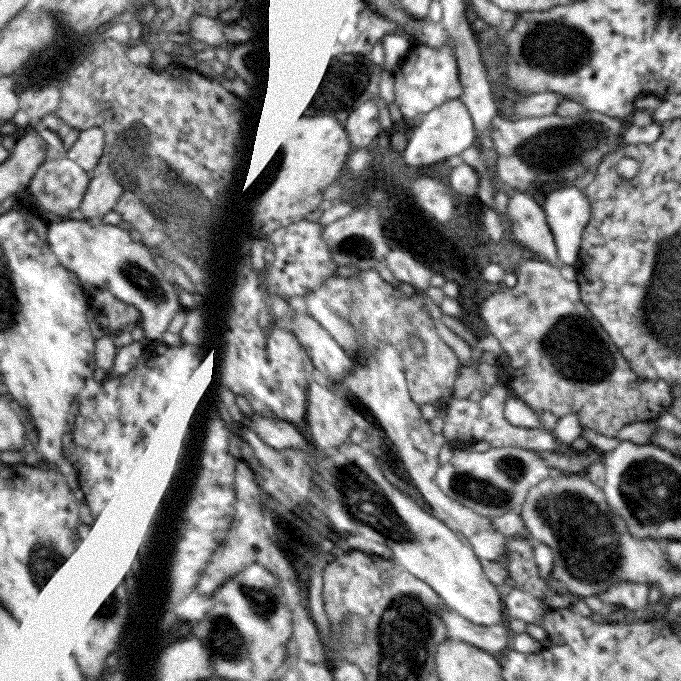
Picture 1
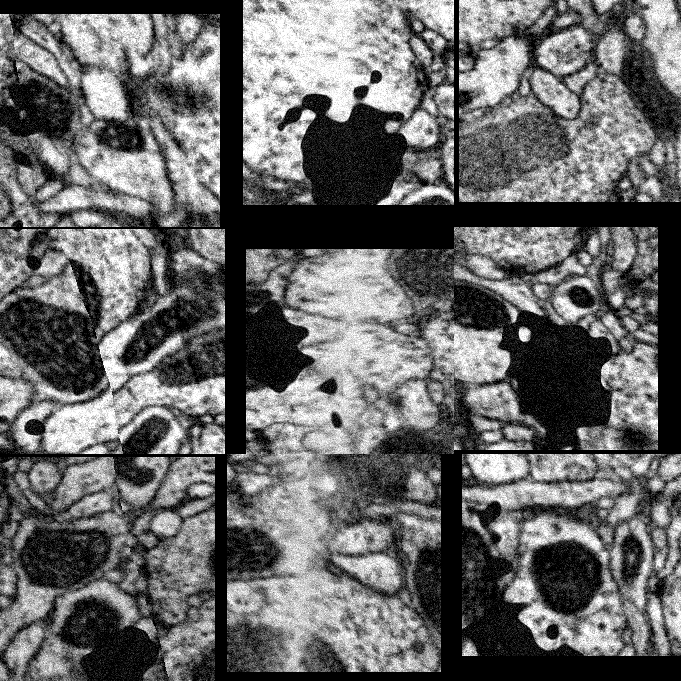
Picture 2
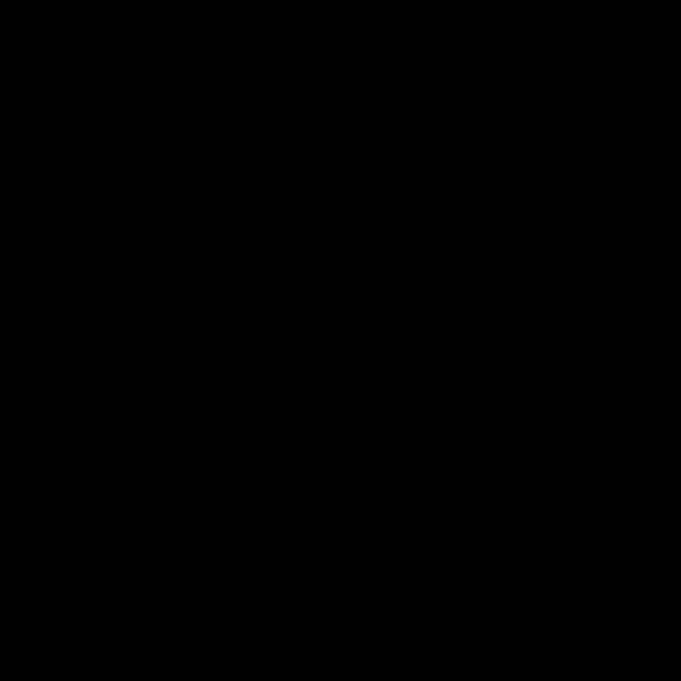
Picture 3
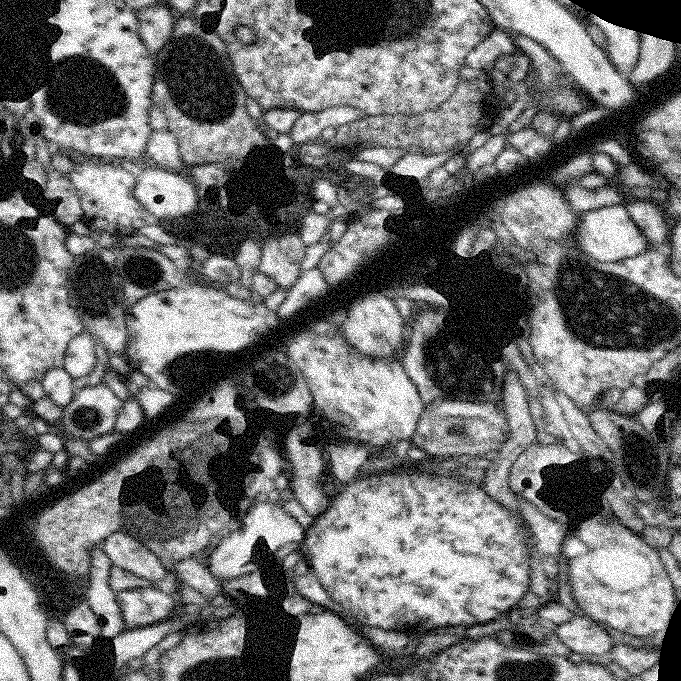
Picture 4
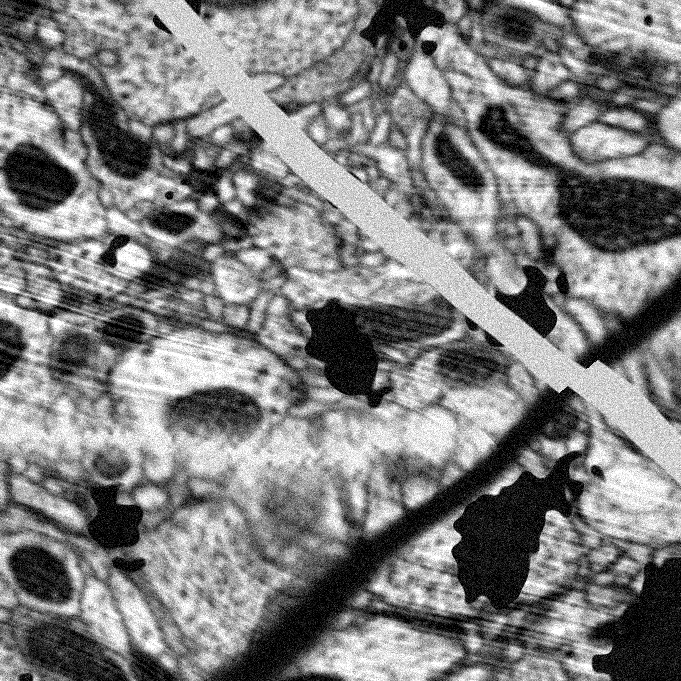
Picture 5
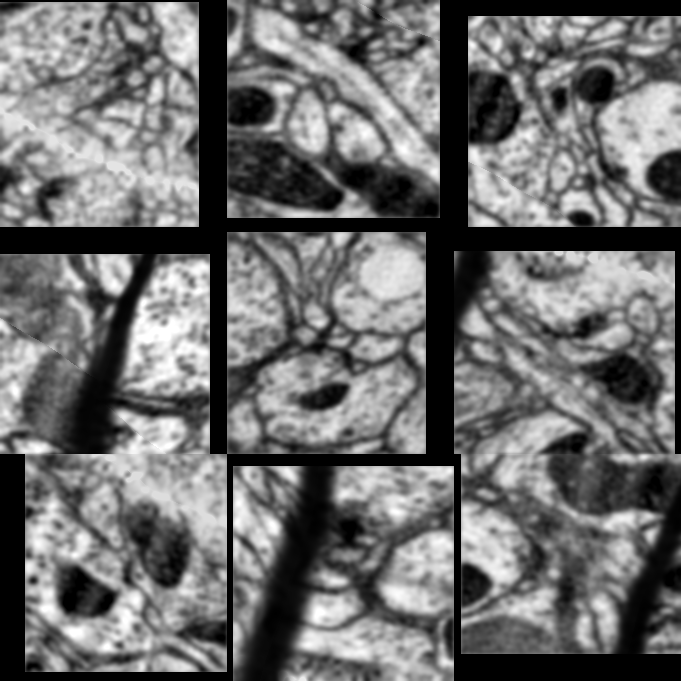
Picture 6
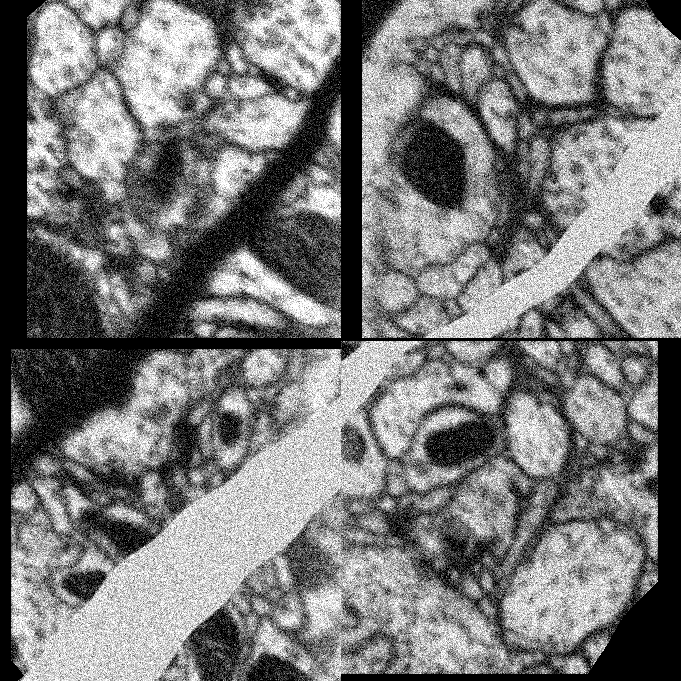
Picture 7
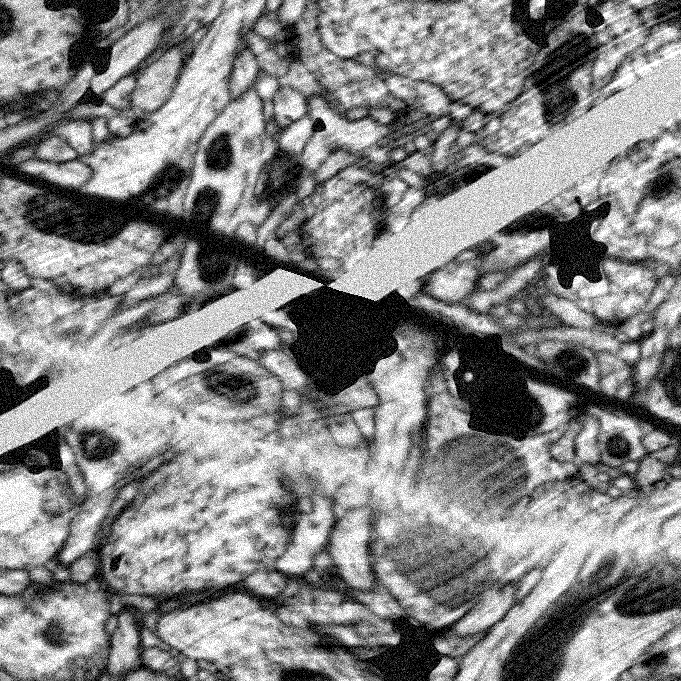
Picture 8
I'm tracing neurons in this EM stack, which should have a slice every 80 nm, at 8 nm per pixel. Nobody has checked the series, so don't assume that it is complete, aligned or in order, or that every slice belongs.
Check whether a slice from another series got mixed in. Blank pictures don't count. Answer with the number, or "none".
7

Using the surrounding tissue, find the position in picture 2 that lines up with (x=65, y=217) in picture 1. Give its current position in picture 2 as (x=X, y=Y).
(x=536, y=54)

